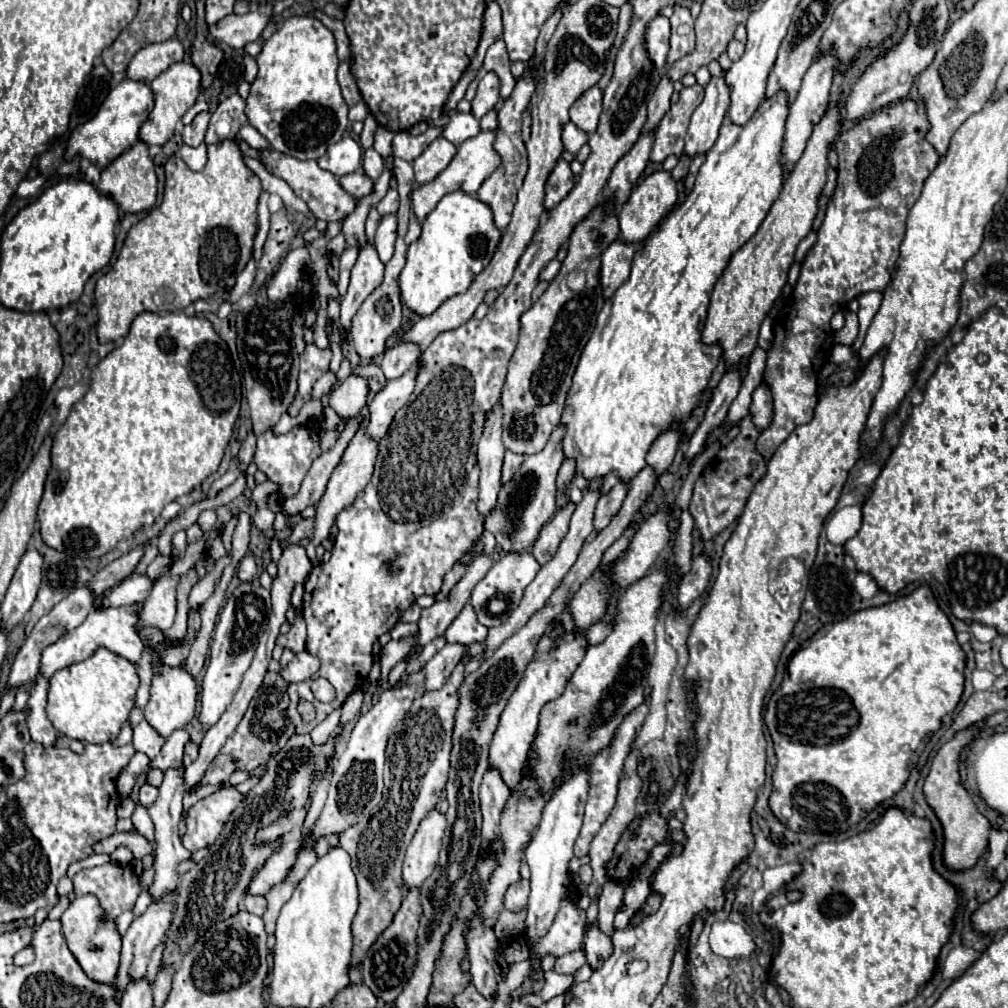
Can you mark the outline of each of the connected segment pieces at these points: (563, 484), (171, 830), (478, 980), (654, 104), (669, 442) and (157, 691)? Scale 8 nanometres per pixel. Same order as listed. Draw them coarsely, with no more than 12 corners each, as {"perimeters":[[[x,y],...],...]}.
{"perimeters":[[[564,460],[556,480],[558,488],[568,488],[574,476],[574,460]],[[168,770],[148,808],[156,828],[152,900],[176,890],[180,842],[182,770]],[[480,912],[466,922],[464,940],[472,984],[496,992],[498,938]],[[662,76],[648,102],[644,132],[656,132],[670,108],[672,82]],[[662,432],[648,450],[646,464],[658,478],[672,466],[680,436]],[[162,664],[146,722],[162,738],[186,728],[196,684],[184,666]]]}

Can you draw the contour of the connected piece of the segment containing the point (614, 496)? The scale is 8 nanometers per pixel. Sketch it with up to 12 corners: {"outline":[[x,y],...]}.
{"outline":[[618,482],[600,496],[594,514],[596,532],[622,508],[628,486]]}

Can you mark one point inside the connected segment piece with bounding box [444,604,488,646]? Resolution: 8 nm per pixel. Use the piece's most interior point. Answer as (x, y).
(466, 630)

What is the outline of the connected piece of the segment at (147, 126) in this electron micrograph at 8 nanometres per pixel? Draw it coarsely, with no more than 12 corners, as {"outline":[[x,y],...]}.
{"outline":[[176,62],[150,88],[156,104],[140,128],[164,146],[202,92],[200,70]]}

